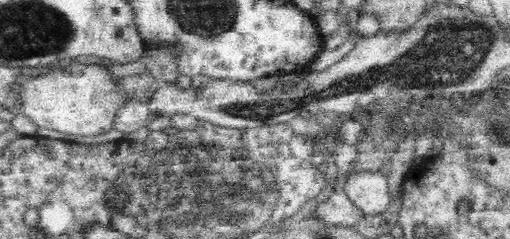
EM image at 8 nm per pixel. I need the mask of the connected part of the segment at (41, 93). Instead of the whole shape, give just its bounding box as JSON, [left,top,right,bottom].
[17,60,128,136]

